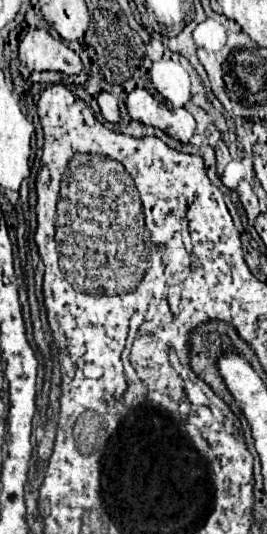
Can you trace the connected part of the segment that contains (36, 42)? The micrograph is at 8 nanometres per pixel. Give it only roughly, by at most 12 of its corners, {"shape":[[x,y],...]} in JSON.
{"shape":[[44,28],[20,40],[28,70],[70,76],[84,68],[80,56]]}

